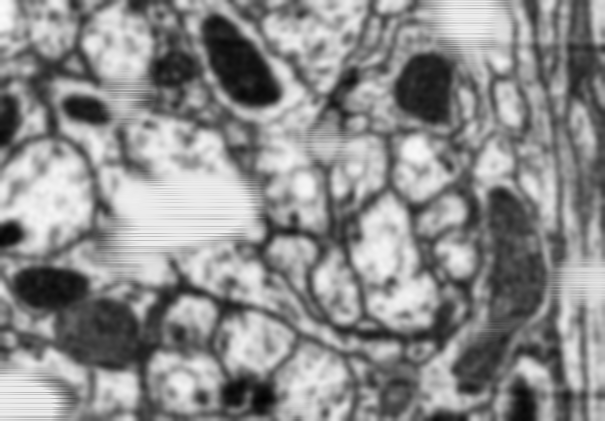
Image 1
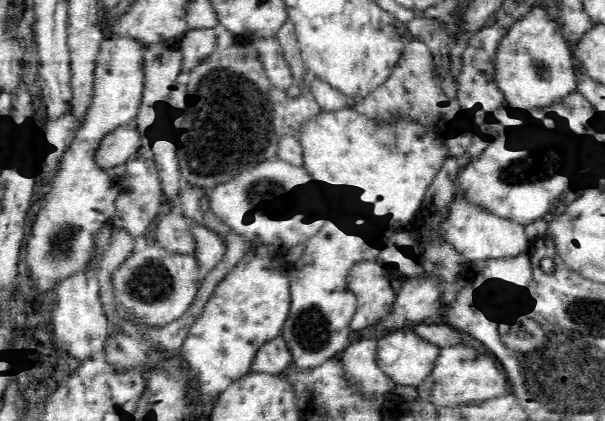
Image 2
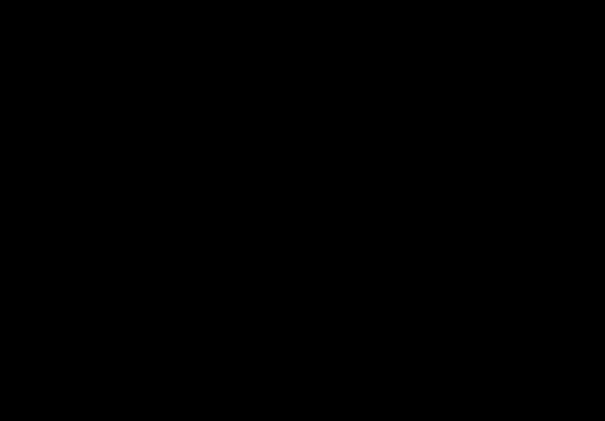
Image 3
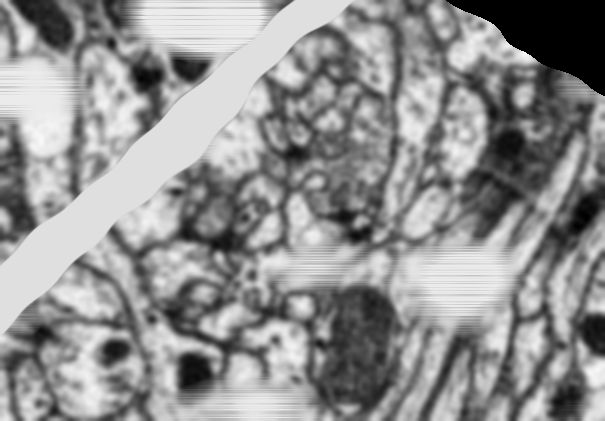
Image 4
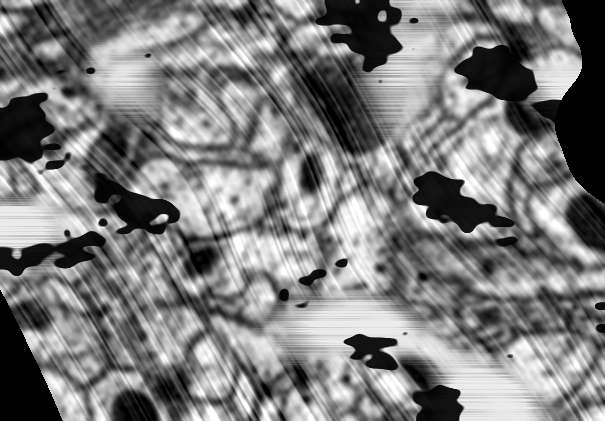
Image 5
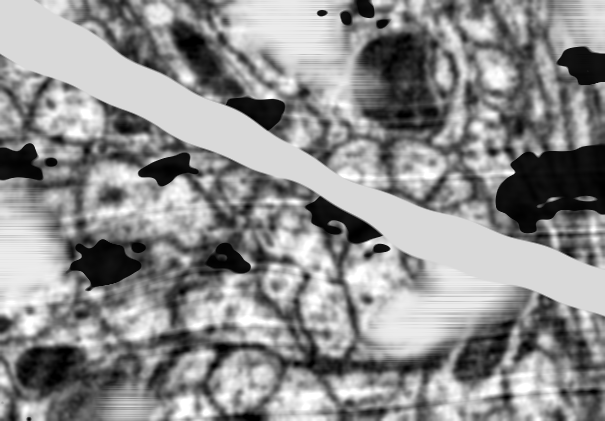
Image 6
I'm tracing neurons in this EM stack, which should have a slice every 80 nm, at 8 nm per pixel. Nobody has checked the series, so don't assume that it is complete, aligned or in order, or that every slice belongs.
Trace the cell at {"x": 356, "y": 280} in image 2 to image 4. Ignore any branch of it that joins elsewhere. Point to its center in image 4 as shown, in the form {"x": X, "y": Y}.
{"x": 181, "y": 262}

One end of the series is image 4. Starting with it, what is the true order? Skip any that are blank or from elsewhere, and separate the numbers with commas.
4, 1, 6, 5, 2

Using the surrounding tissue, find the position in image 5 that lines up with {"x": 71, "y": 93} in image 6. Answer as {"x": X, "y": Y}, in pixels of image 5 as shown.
{"x": 563, "y": 353}

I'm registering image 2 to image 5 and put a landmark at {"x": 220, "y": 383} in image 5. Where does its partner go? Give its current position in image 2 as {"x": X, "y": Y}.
{"x": 423, "y": 352}

